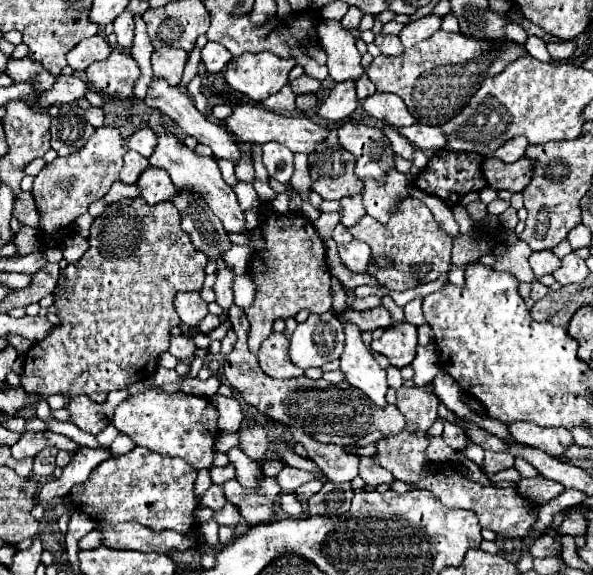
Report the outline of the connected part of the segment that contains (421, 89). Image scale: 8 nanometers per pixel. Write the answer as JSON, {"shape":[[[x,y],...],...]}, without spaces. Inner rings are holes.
{"shape":[[[440,30],[436,36],[416,44],[416,48],[404,50],[400,56],[380,54],[372,60],[366,74],[378,92],[392,92],[400,96],[416,122],[440,126],[464,110],[484,78],[500,74],[506,64],[526,54],[526,46],[514,40],[474,40],[464,34]]]}

